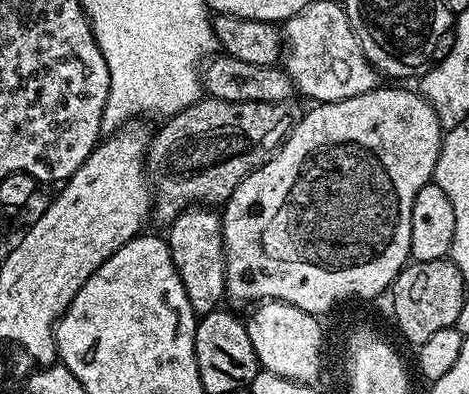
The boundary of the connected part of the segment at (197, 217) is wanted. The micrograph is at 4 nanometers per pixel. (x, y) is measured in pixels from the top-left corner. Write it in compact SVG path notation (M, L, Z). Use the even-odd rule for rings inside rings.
M206 204L189 206L176 220L169 223L170 234L165 235L170 246L172 264L180 276L180 284L184 284L184 292L188 292L188 304L192 304L195 315L210 314L219 309L226 298L226 253L222 239L222 215L217 209Z

